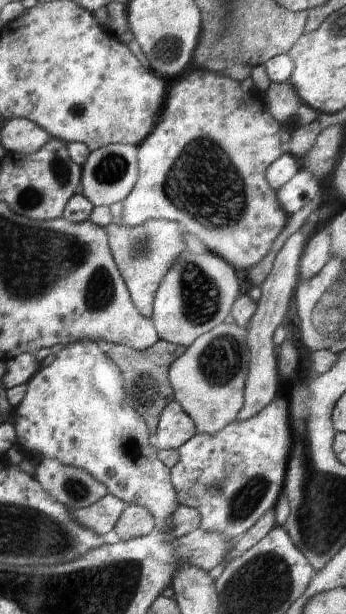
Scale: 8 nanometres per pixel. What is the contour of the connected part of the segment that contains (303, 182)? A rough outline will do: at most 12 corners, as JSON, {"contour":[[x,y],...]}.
{"contour":[[301,169],[277,189],[280,207],[295,214],[321,193],[322,182]]}

